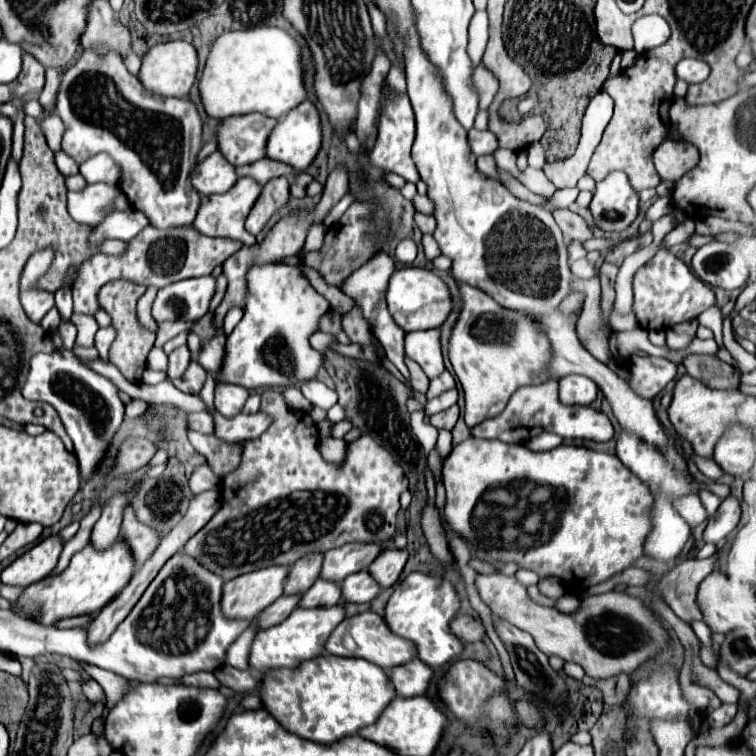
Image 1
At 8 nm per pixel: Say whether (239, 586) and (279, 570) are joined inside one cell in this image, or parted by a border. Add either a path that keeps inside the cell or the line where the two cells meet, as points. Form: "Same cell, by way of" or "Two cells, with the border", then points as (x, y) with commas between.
Same cell, by way of (258, 579)

